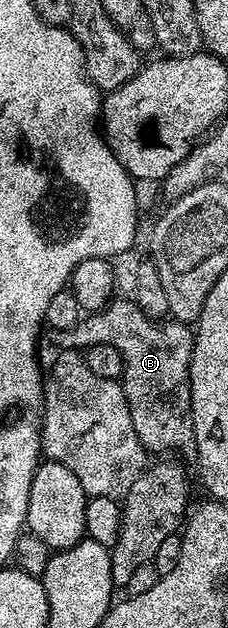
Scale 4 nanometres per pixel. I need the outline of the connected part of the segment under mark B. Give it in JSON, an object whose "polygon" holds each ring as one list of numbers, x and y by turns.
{"polygon":[[113,298,101,311,85,314,78,325,55,332,51,336,55,350,80,351,99,343,114,345,124,362,122,386,130,405,130,421,134,421,134,433,138,433,145,452,189,450,196,438,192,428,192,386,188,384,196,344,193,328,187,323,146,317,135,299,120,298]]}

